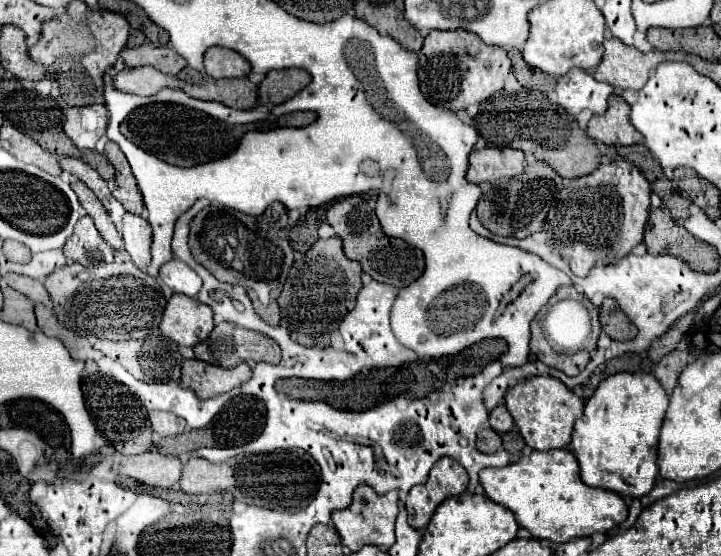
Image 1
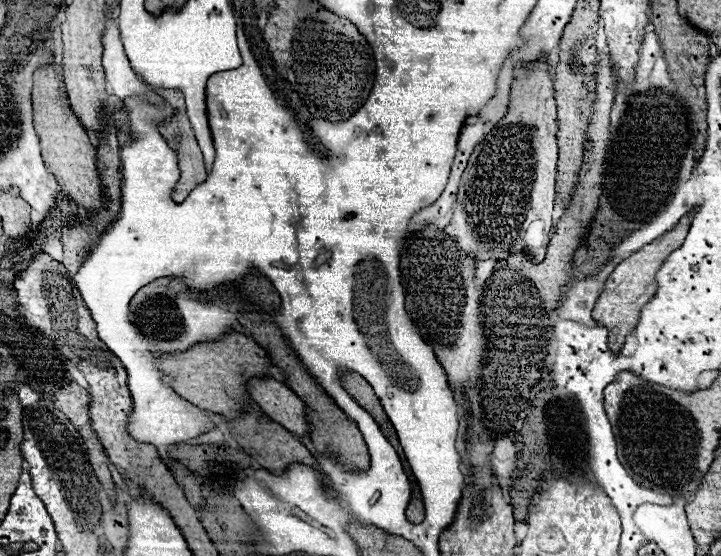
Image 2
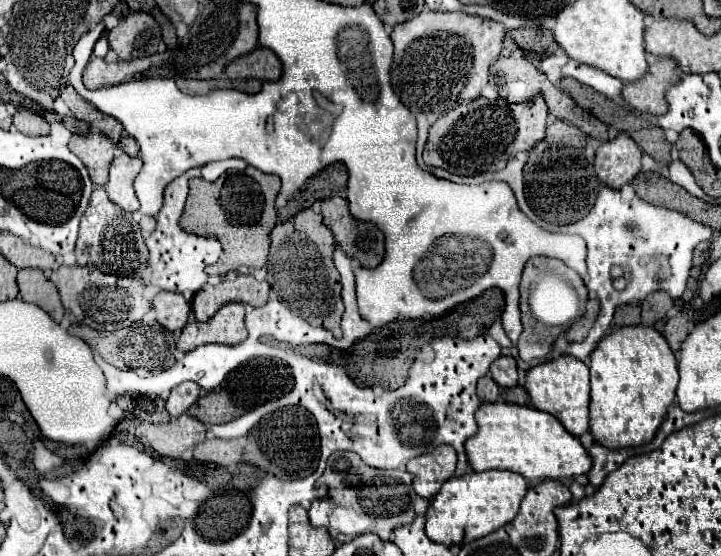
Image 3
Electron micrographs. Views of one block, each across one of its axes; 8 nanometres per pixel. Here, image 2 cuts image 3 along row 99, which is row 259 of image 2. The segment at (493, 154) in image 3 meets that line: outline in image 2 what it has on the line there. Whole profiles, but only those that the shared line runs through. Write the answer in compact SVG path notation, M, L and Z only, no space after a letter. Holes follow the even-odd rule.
M540 58L532 64L532 68L516 68L514 70L514 82L512 82L512 100L510 110L502 124L496 124L496 128L474 148L468 166L462 174L458 200L454 206L454 216L450 224L444 228L448 236L454 236L458 240L458 246L470 254L476 260L488 260L488 258L508 258L514 252L524 252L534 258L534 262L542 262L546 254L544 242L538 250L528 248L526 244L526 230L534 220L546 222L546 234L548 234L548 222L552 222L552 208L554 208L554 178L556 178L556 160L558 160L558 146L556 146L556 100L554 100L554 82L550 76L550 64L546 58Z

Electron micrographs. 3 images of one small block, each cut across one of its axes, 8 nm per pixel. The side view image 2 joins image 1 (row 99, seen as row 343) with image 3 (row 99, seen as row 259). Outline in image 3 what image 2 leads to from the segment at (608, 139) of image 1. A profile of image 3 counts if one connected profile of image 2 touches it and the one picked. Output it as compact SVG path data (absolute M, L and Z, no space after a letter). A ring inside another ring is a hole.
M658 58L658 62L654 62L640 80L626 84L622 94L632 108L650 114L666 114L668 112L666 90L674 86L678 80L680 76L676 60Z

